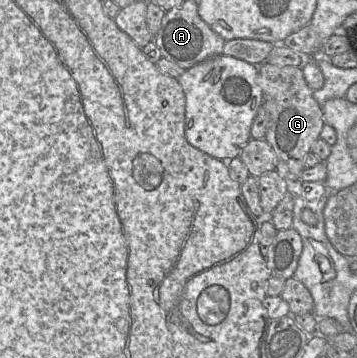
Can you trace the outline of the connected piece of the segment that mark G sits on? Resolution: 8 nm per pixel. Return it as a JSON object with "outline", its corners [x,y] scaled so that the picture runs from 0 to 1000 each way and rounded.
{"outline":[[[739,173],[723,184],[723,235],[756,321],[756,355],[739,388],[770,425],[770,478],[824,520],[838,508],[854,475],[854,441],[910,346],[902,302],[877,268],[880,254],[860,237],[843,187],[784,187]]]}

